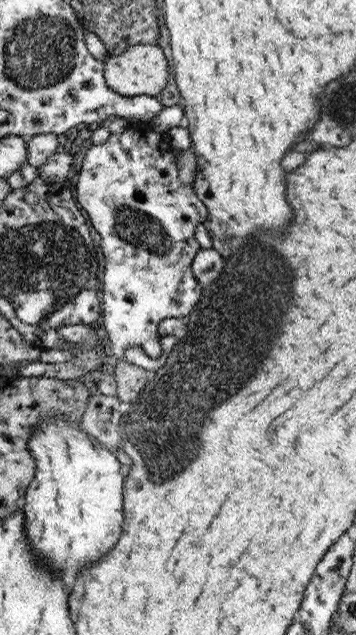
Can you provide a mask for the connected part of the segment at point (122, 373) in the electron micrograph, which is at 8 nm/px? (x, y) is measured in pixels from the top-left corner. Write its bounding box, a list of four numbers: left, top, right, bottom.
[113,360,151,402]

